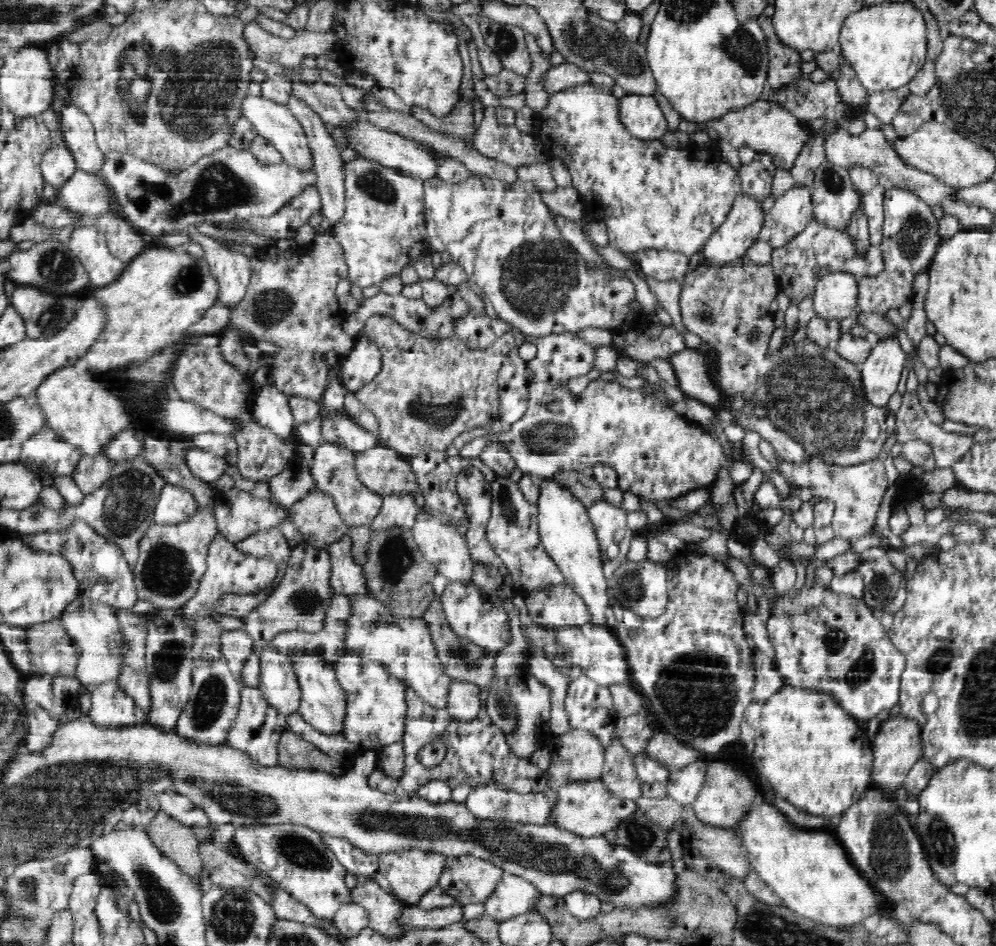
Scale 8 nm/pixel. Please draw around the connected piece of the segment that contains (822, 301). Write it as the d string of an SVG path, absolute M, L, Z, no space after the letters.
M841 270L822 276L813 292L815 314L824 320L846 318L858 307L858 276Z

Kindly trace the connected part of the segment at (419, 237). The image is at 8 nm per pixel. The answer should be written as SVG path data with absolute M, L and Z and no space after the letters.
M354 159L344 163L345 208L342 218L332 226L329 233L338 239L345 256L346 264L350 268L350 282L368 288L380 284L390 274L396 276L406 264L414 264L416 252L432 255L436 252L431 248L427 237L425 208L423 203L423 180L402 176L400 172L374 163L368 159Z

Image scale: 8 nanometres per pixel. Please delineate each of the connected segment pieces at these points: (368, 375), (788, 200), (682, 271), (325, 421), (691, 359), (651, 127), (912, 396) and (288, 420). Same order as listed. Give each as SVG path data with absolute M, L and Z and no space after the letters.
M358 336L351 355L340 359L340 380L354 393L366 386L381 370L380 349L367 338Z
M794 184L775 200L770 212L765 214L759 238L773 249L782 248L815 220L813 208L811 187Z
M638 250L634 254L634 260L644 274L660 282L682 281L691 269L691 258L672 251Z
M321 410L322 439L350 449L355 454L380 445L377 434L362 429L342 413Z
M686 347L680 352L671 354L668 361L676 373L679 382L679 389L688 398L701 400L703 403L714 408L716 413L725 408L720 393L716 391L716 381L712 379L712 375L708 375L708 359L704 358L704 355L700 354L700 351Z
M626 95L619 99L620 122L640 140L659 140L668 132L668 123L654 96Z
M905 392L899 411L895 414L897 442L922 440L932 449L936 468L949 468L969 452L974 438L964 434L945 432L928 418L916 393Z
M264 385L256 392L256 421L267 427L278 438L294 437L296 422L288 404L288 396L272 385Z

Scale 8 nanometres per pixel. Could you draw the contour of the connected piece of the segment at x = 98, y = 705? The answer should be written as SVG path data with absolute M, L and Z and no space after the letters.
M116 681L95 685L91 697L92 708L88 714L97 725L120 728L147 722L147 714L137 709L134 700L120 690Z

